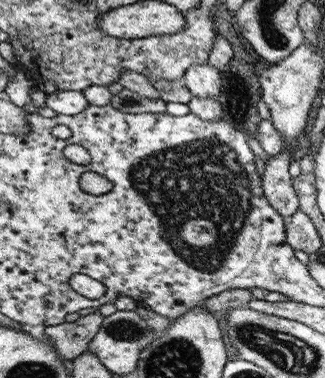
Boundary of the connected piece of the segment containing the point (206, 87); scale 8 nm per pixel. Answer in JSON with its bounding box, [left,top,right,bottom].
[183,63,222,99]

